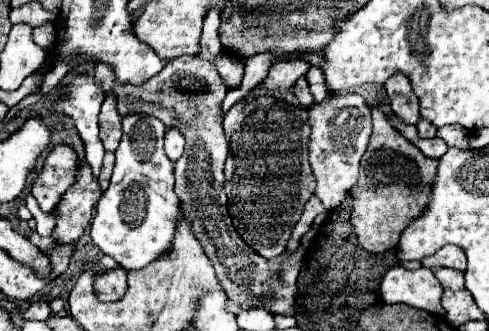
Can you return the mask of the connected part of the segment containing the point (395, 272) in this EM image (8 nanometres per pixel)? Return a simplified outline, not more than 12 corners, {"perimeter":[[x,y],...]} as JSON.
{"perimeter":[[395,265],[381,279],[385,303],[443,315],[441,283],[427,267]]}

